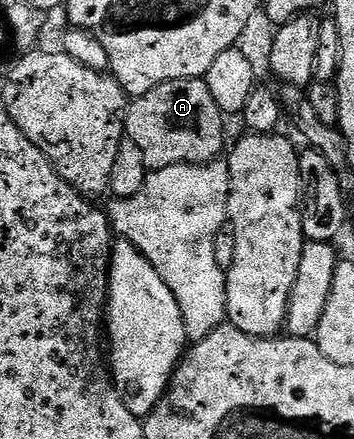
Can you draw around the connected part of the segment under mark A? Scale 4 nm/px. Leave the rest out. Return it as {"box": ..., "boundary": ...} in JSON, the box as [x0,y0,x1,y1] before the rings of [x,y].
{"box":[124,79,225,170],"boundary":[[[207,79],[199,80],[171,80],[144,96],[137,96],[129,103],[124,117],[124,130],[127,139],[142,150],[144,168],[155,170],[169,168],[175,164],[210,164],[217,159],[224,148],[224,120],[225,113],[221,112],[218,102],[214,102],[214,94],[210,94]]]}

